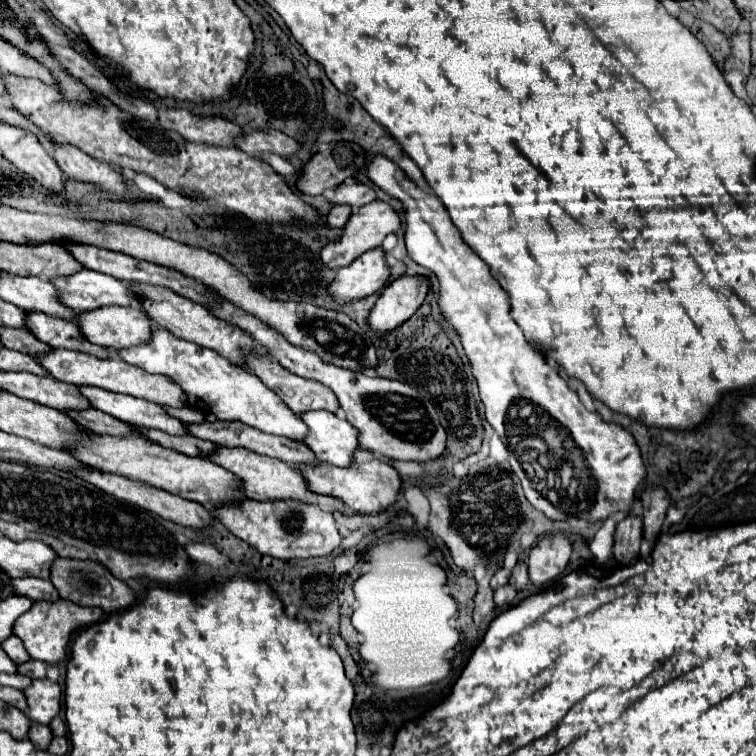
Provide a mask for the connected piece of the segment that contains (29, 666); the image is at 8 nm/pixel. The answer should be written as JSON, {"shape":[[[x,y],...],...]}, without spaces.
{"shape":[[[27,660],[25,664],[17,666],[17,672],[29,676],[29,678],[45,678],[45,668],[47,664],[41,660]]]}

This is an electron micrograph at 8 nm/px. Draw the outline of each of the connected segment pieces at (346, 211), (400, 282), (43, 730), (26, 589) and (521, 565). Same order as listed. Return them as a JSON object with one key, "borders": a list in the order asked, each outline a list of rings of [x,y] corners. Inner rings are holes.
{"borders":[[[[337,204],[327,214],[327,226],[329,228],[343,228],[349,216],[351,216],[351,208],[349,206],[343,206],[343,204]]],[[[401,276],[387,284],[369,314],[369,328],[375,336],[385,336],[385,332],[399,328],[409,320],[415,310],[423,304],[427,296],[427,284],[419,276]]],[[[33,722],[33,724],[31,724],[31,730],[29,730],[29,734],[27,734],[27,738],[35,744],[35,748],[47,750],[47,746],[49,746],[53,734],[51,734],[49,726],[41,726],[41,724]]],[[[25,576],[25,578],[13,578],[13,592],[19,596],[27,596],[31,600],[59,600],[57,590],[49,580]]],[[[519,560],[517,564],[515,564],[515,568],[513,568],[513,574],[511,574],[511,578],[509,578],[509,582],[517,588],[517,590],[523,590],[525,586],[527,586],[527,582],[529,582],[529,578],[527,578],[527,568],[525,568],[525,560]]]]}

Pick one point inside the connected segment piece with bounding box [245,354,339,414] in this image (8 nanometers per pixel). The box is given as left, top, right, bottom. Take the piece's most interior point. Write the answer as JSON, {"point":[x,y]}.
{"point":[300,395]}

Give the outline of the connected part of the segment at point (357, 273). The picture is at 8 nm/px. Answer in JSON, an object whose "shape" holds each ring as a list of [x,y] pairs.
{"shape":[[[381,248],[361,254],[355,262],[339,268],[335,280],[329,284],[329,296],[339,306],[363,300],[387,284],[389,266],[385,264],[385,254]]]}

